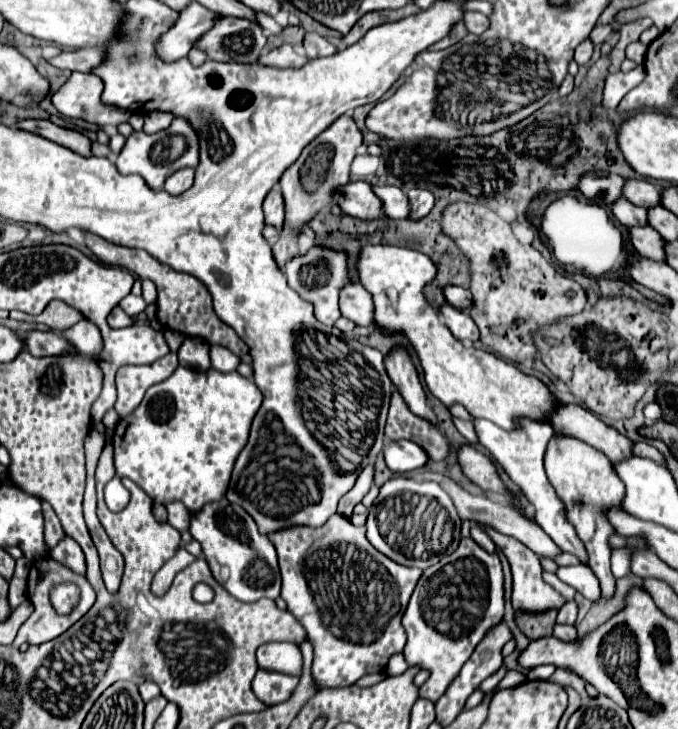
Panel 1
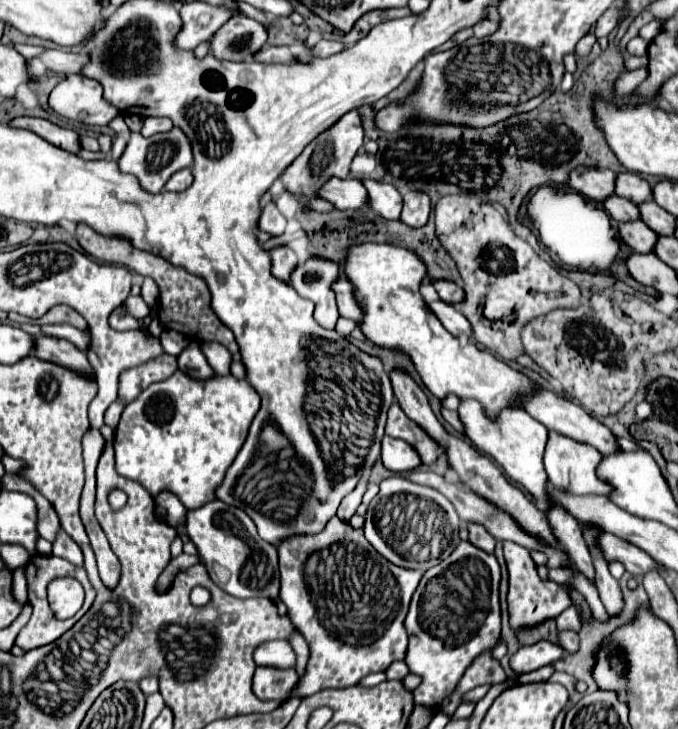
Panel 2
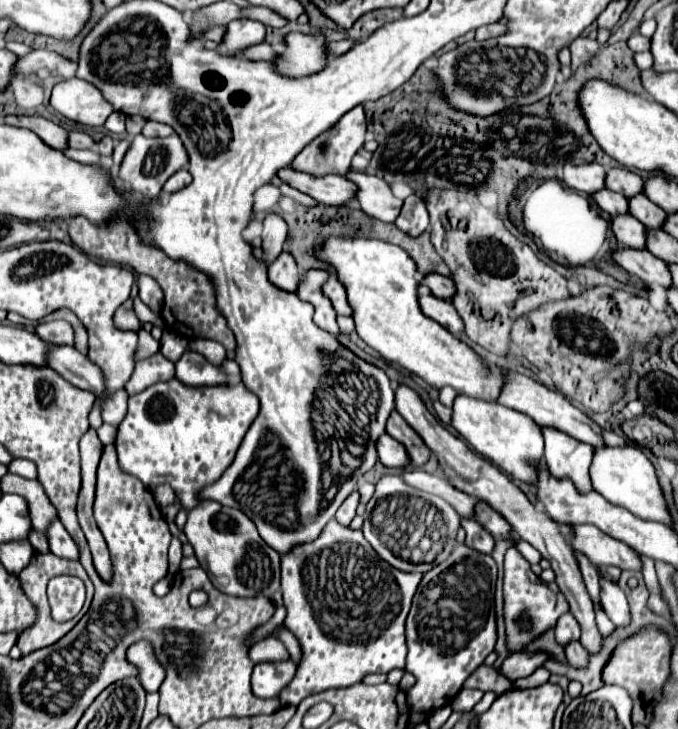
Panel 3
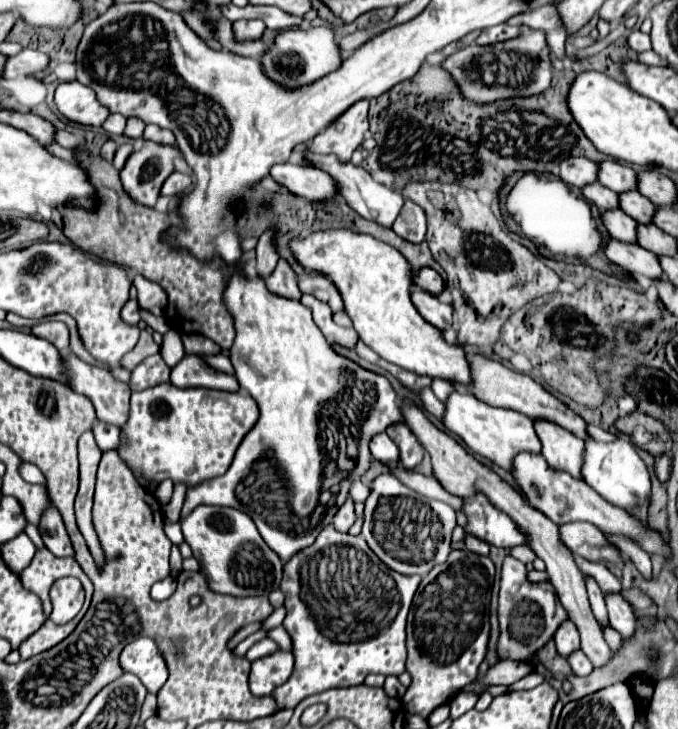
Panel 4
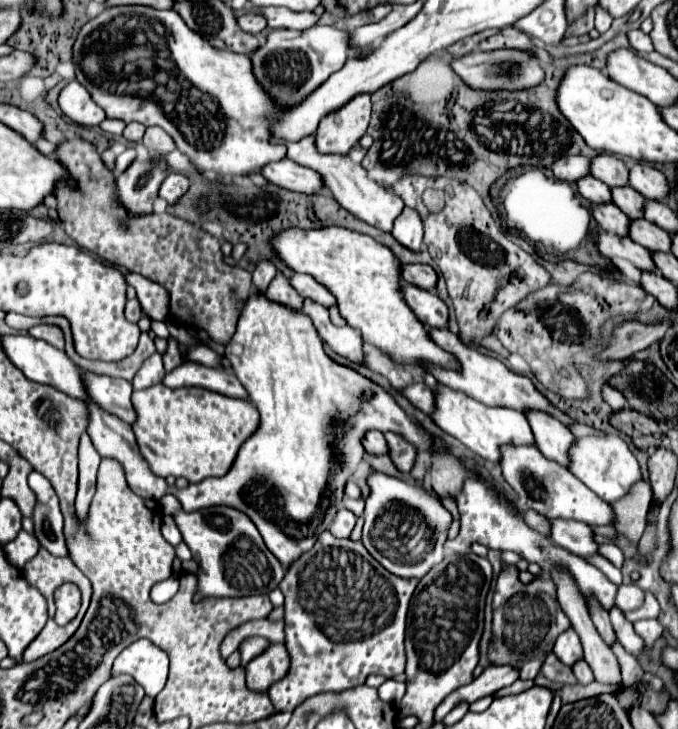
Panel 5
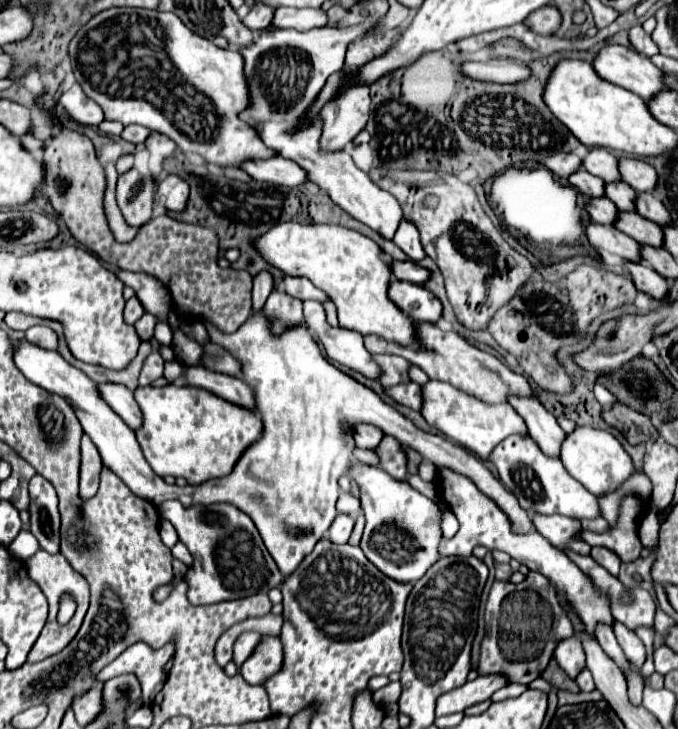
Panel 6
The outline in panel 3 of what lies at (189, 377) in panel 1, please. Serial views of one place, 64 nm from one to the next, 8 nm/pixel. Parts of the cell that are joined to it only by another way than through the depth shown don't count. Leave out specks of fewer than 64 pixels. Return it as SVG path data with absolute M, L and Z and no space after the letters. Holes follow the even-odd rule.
M172 378L162 384L152 384L140 394L130 396L128 412L118 426L116 436L116 452L120 468L138 478L148 490L154 490L160 484L170 484L180 498L184 510L192 510L202 500L198 500L198 492L206 488L206 484L214 484L218 476L232 464L236 450L250 424L258 416L258 396L254 396L242 382L238 384L218 384L218 386L186 386Z

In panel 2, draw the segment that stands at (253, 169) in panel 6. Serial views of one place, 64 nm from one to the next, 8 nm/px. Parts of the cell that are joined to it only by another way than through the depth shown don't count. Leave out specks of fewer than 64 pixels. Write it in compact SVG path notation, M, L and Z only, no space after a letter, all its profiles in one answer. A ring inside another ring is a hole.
M330 180L318 192L320 198L332 202L338 210L364 210L366 204L366 188L360 180Z

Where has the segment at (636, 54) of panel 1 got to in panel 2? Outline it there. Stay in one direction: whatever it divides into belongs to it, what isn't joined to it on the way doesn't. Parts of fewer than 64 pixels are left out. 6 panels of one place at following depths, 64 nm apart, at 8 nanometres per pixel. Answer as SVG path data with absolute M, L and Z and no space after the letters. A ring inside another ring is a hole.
M640 36L638 38L632 38L628 42L628 54L630 56L646 56L646 50L648 50L648 42L644 42Z

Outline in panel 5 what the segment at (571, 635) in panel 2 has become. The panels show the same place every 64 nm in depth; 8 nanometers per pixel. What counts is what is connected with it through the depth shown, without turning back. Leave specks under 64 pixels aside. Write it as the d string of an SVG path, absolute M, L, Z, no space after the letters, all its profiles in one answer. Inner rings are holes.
M576 660L572 670L574 670L574 676L576 676L576 680L578 680L580 684L588 684L588 682L594 678L594 674L590 672L590 666L586 664L586 660Z

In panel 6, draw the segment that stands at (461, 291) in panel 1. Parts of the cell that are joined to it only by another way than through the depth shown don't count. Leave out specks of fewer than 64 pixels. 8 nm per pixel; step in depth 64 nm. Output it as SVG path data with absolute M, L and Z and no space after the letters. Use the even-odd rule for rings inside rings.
M406 260L406 262L394 262L392 272L394 272L394 276L398 280L406 280L406 282L420 284L420 286L424 286L430 280L430 276L432 276L432 272L428 268L416 264L416 262L410 262L410 260Z

